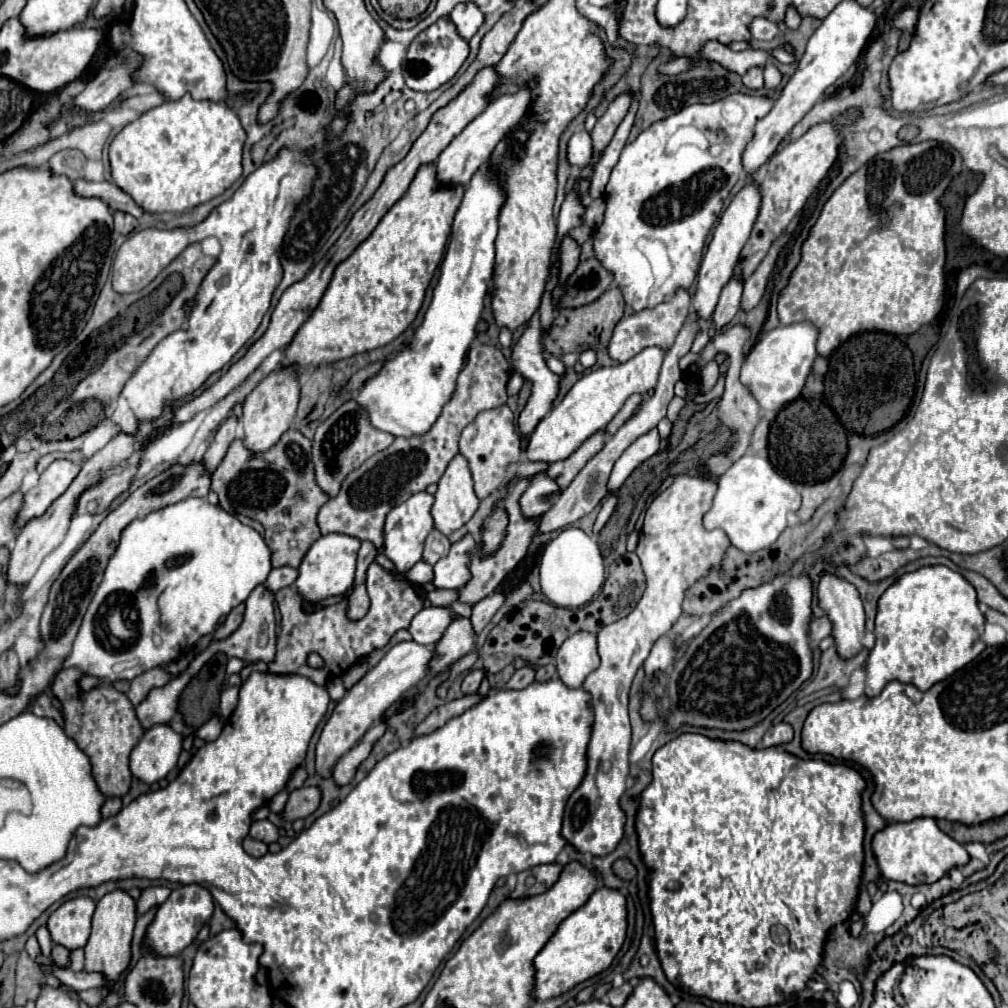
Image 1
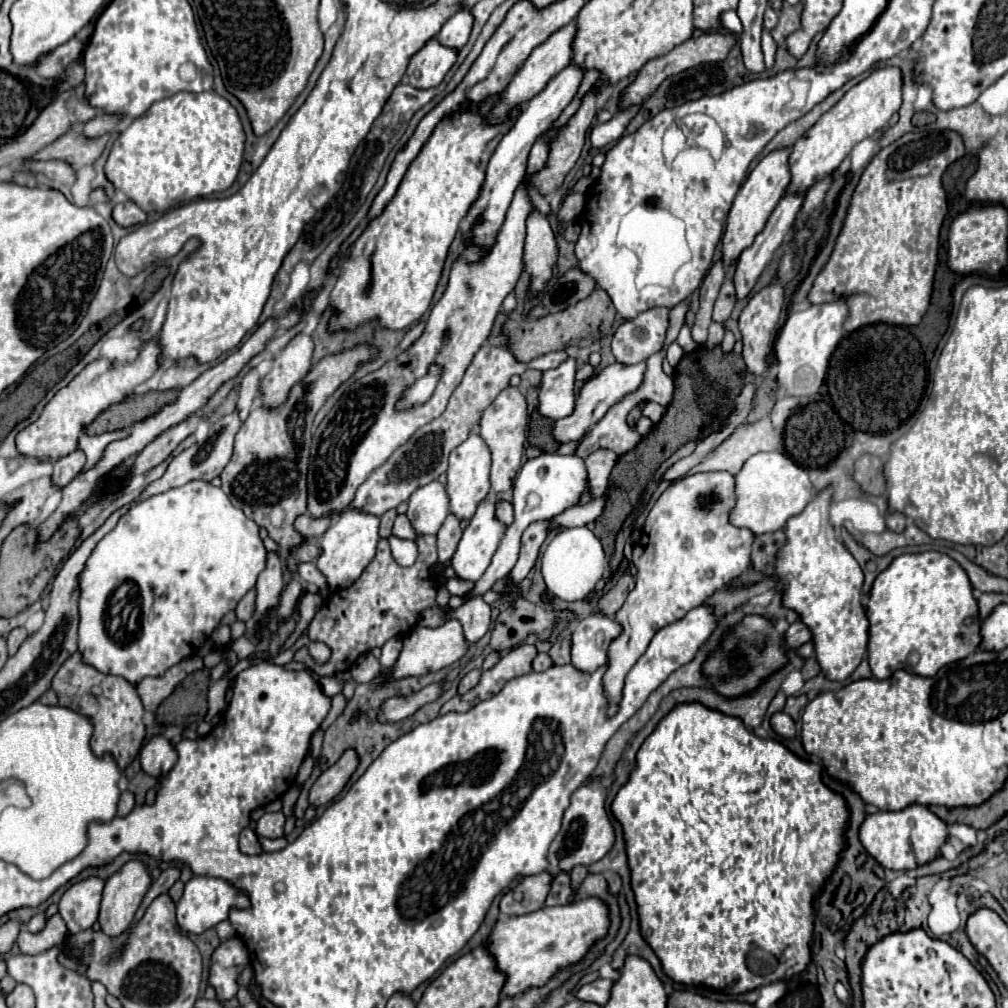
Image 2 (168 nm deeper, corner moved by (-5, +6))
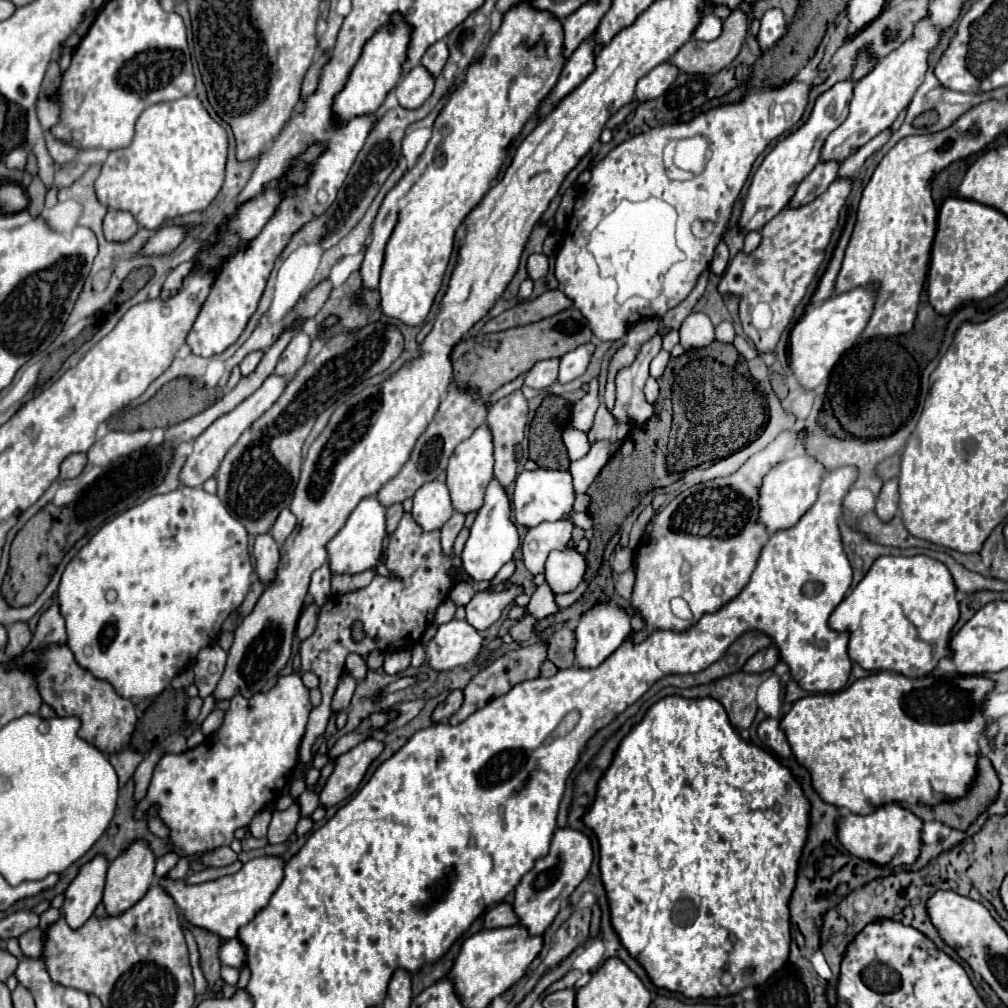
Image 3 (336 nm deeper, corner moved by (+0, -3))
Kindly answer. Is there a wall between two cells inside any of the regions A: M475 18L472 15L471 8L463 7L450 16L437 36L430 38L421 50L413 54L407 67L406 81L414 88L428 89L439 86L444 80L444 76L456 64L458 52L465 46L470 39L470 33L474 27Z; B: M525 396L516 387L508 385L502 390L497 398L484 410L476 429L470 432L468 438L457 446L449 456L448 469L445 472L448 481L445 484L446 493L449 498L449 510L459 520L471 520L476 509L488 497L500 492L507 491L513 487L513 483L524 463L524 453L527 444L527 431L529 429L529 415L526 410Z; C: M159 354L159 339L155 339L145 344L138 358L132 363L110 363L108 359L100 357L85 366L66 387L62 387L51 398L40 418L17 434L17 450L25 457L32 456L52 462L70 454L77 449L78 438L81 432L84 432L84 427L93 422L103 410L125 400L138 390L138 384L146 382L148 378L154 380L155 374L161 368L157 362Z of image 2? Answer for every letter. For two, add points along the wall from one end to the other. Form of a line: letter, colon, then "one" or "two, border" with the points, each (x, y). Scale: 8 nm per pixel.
A: two, border (437, 36), (437, 39), (443, 44), (459, 50)
B: two, border (476, 429), (490, 453), (488, 479), (492, 493)
C: one

